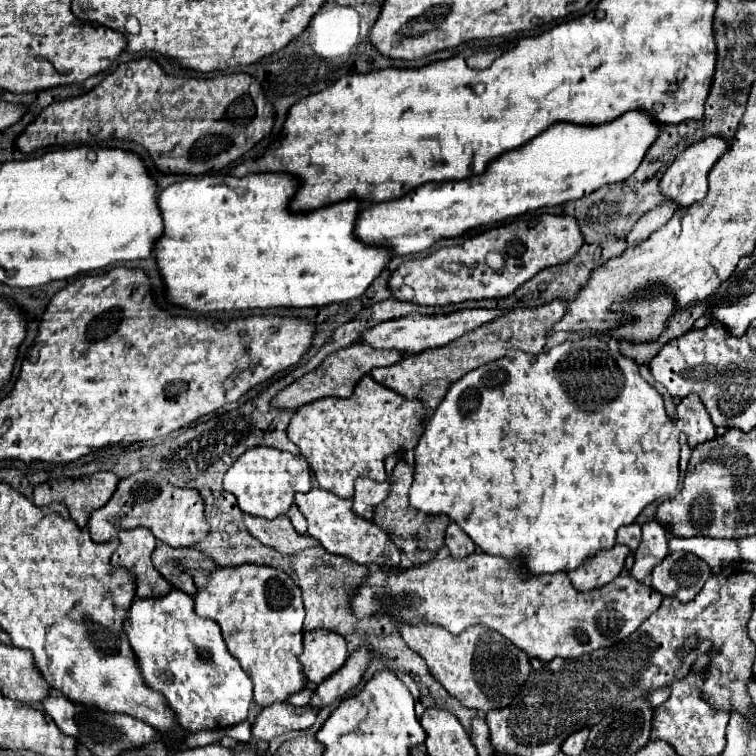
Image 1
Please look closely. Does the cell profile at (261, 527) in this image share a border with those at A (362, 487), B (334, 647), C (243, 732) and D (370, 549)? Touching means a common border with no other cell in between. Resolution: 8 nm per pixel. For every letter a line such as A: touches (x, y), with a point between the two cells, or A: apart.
A: apart
B: apart
C: apart
D: touches (313, 537)

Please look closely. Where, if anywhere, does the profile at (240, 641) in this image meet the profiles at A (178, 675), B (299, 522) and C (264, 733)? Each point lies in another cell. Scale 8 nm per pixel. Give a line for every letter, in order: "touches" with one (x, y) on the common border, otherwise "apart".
A: touches (225, 644)
B: apart
C: touches (274, 703)

